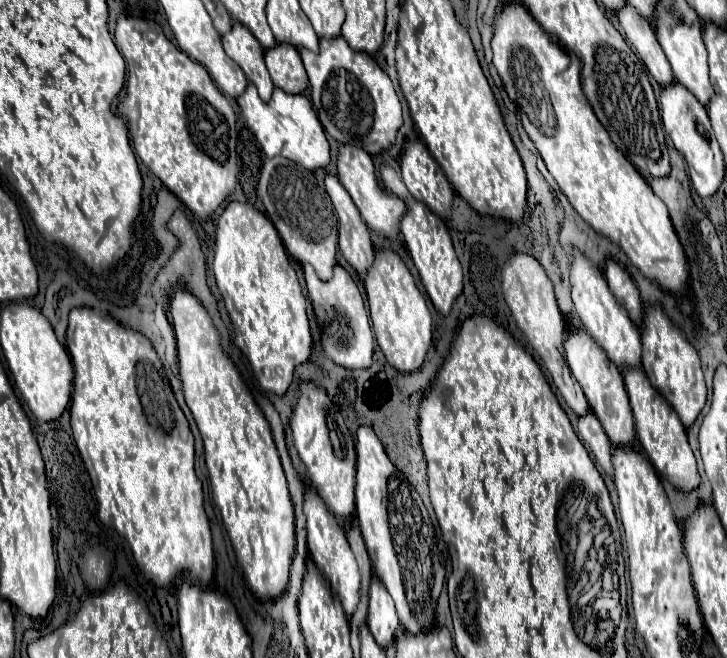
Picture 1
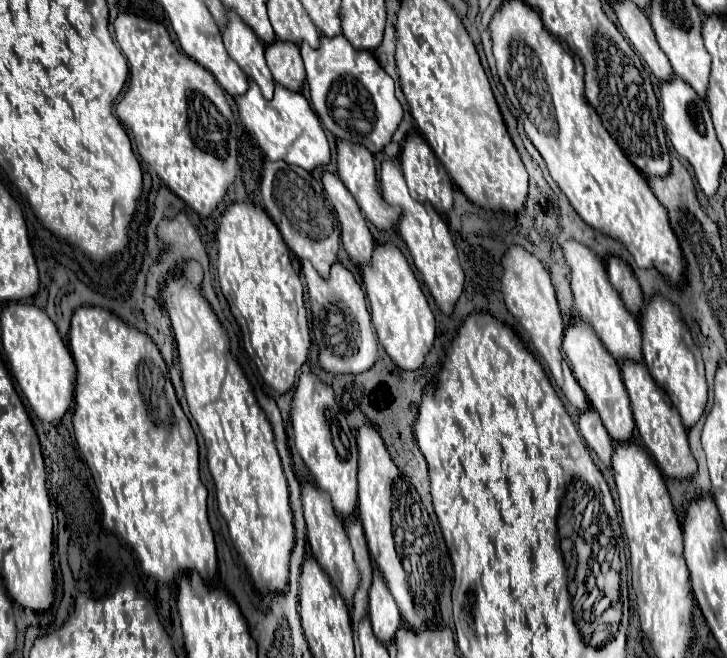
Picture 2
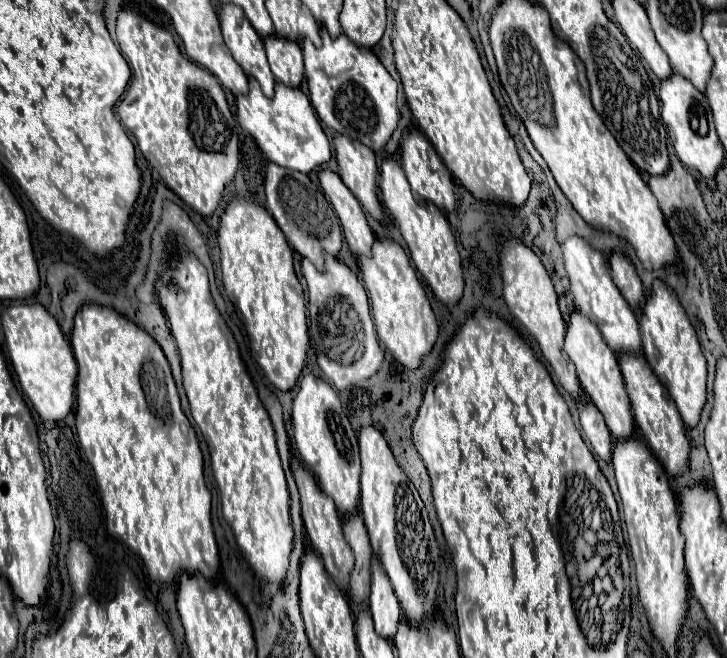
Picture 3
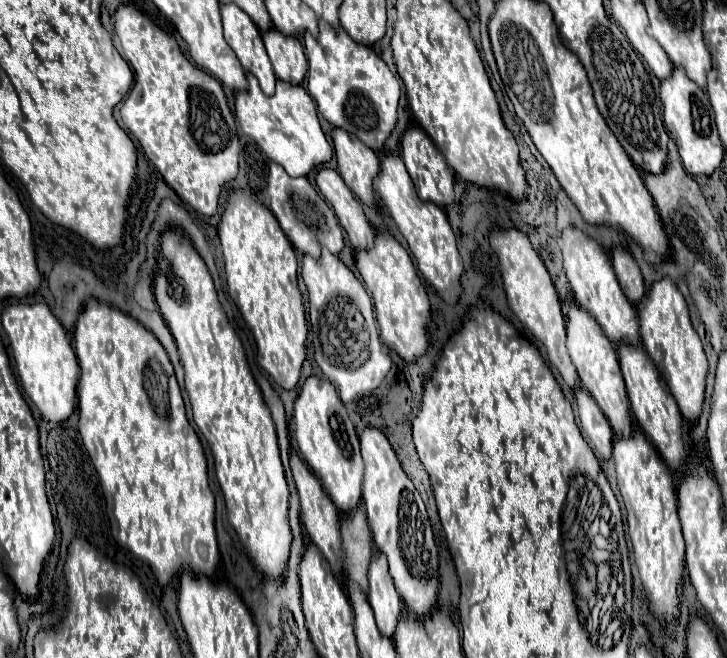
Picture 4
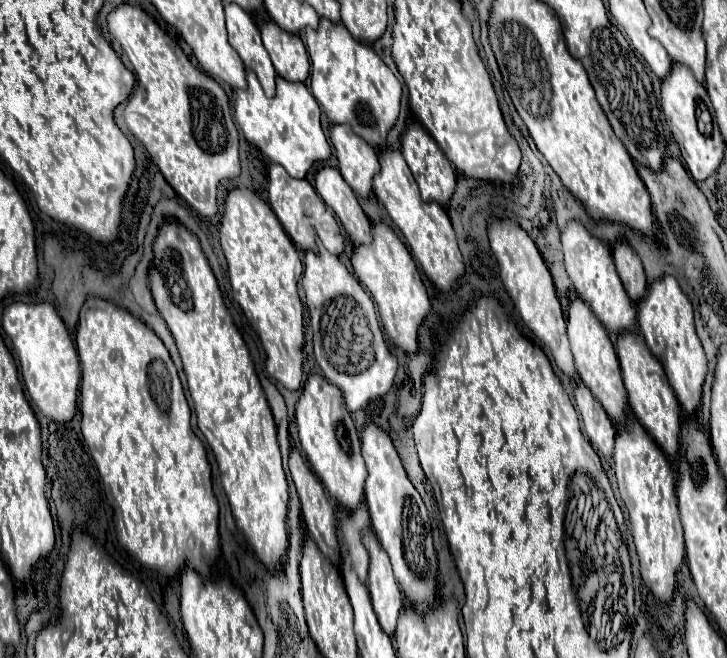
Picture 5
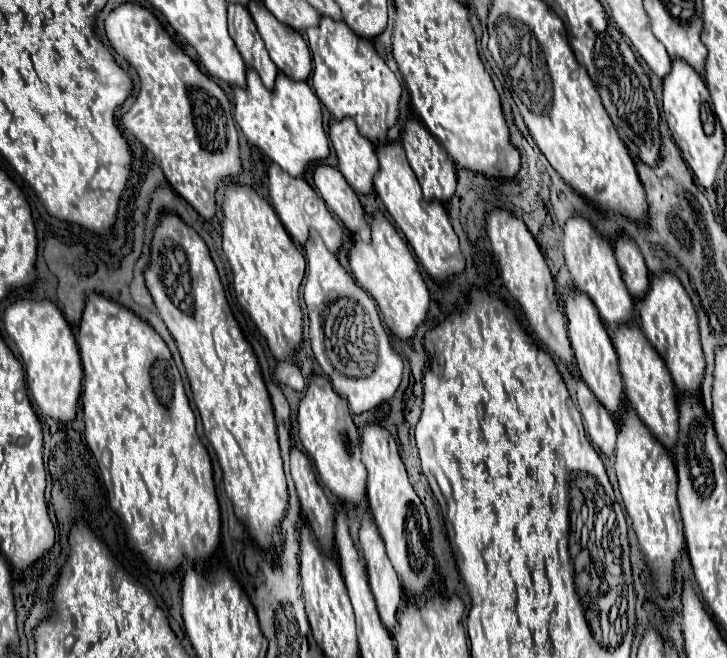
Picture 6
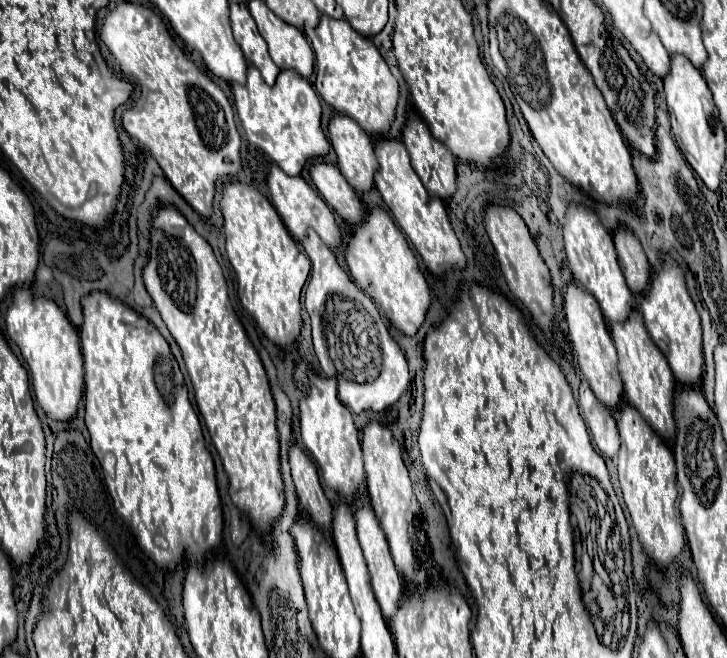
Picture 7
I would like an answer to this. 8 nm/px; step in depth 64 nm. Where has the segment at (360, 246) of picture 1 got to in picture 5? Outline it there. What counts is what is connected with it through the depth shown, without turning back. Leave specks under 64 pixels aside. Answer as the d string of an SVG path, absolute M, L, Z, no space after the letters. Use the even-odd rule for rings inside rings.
M322 168L316 174L316 192L334 210L354 246L372 242L372 224L358 204L356 194L336 168Z

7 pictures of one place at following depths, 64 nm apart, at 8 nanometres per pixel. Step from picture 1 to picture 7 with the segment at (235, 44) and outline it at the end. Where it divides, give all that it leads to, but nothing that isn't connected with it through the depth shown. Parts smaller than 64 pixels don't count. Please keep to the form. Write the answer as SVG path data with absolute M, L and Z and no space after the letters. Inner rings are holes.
M232 2L230 4L230 22L232 22L232 34L234 34L234 40L240 44L242 52L244 52L244 58L254 64L264 82L268 86L274 84L276 76L278 76L278 66L272 62L270 54L268 54L268 46L264 42L264 38L260 36L256 24L254 24L254 18L250 16L248 12L248 6L244 2Z

